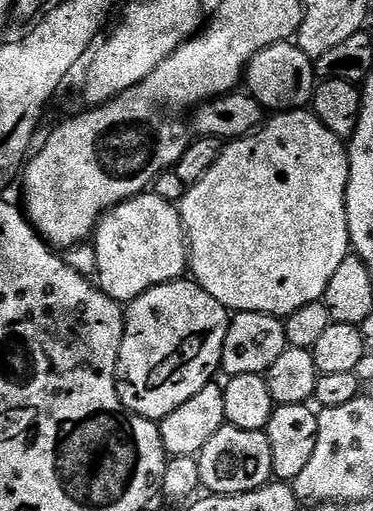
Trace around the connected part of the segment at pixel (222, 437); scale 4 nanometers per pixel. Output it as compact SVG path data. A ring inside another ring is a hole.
M229 425L224 426L218 430L216 437L212 437L212 441L208 441L208 445L204 445L204 449L196 458L202 487L215 495L248 493L271 482L274 473L272 445L268 445L265 431L249 431Z

